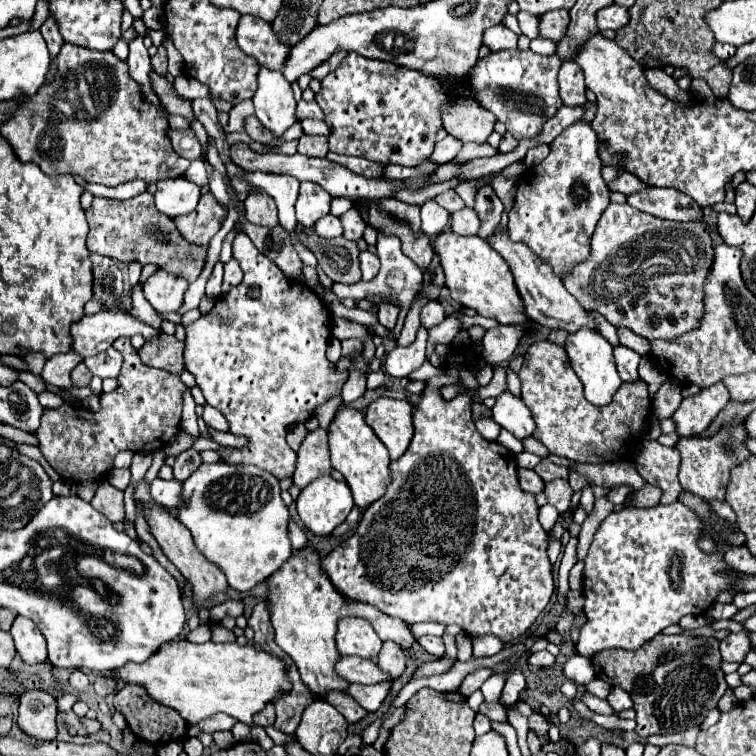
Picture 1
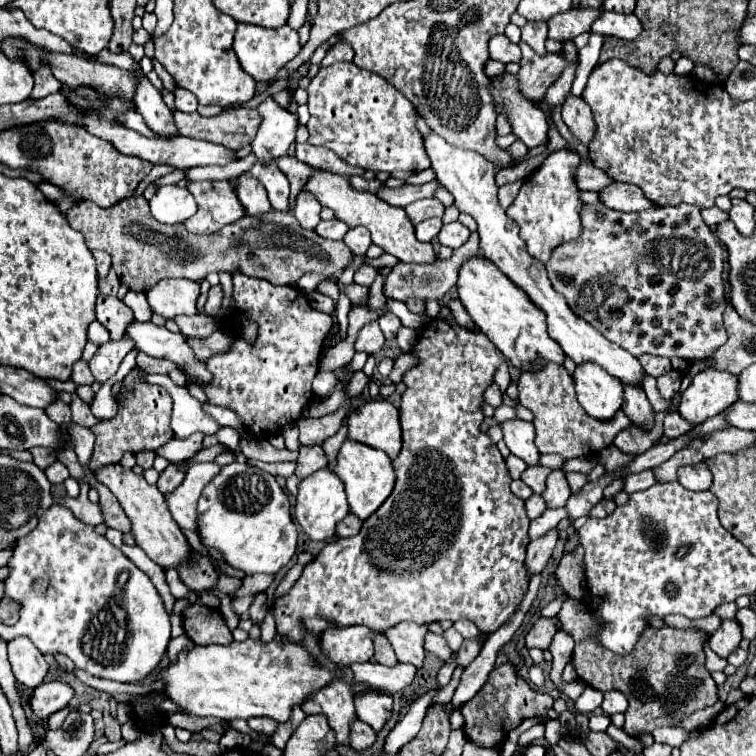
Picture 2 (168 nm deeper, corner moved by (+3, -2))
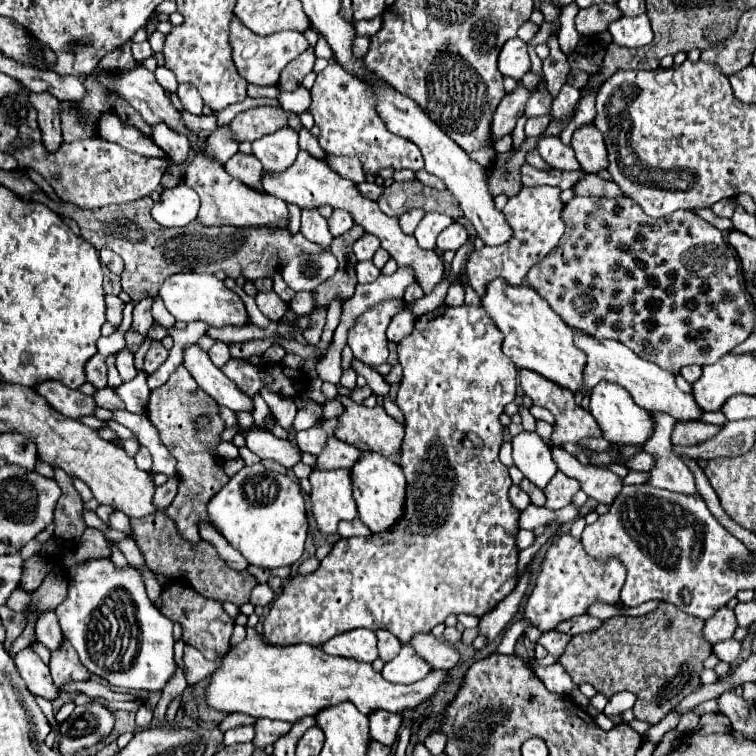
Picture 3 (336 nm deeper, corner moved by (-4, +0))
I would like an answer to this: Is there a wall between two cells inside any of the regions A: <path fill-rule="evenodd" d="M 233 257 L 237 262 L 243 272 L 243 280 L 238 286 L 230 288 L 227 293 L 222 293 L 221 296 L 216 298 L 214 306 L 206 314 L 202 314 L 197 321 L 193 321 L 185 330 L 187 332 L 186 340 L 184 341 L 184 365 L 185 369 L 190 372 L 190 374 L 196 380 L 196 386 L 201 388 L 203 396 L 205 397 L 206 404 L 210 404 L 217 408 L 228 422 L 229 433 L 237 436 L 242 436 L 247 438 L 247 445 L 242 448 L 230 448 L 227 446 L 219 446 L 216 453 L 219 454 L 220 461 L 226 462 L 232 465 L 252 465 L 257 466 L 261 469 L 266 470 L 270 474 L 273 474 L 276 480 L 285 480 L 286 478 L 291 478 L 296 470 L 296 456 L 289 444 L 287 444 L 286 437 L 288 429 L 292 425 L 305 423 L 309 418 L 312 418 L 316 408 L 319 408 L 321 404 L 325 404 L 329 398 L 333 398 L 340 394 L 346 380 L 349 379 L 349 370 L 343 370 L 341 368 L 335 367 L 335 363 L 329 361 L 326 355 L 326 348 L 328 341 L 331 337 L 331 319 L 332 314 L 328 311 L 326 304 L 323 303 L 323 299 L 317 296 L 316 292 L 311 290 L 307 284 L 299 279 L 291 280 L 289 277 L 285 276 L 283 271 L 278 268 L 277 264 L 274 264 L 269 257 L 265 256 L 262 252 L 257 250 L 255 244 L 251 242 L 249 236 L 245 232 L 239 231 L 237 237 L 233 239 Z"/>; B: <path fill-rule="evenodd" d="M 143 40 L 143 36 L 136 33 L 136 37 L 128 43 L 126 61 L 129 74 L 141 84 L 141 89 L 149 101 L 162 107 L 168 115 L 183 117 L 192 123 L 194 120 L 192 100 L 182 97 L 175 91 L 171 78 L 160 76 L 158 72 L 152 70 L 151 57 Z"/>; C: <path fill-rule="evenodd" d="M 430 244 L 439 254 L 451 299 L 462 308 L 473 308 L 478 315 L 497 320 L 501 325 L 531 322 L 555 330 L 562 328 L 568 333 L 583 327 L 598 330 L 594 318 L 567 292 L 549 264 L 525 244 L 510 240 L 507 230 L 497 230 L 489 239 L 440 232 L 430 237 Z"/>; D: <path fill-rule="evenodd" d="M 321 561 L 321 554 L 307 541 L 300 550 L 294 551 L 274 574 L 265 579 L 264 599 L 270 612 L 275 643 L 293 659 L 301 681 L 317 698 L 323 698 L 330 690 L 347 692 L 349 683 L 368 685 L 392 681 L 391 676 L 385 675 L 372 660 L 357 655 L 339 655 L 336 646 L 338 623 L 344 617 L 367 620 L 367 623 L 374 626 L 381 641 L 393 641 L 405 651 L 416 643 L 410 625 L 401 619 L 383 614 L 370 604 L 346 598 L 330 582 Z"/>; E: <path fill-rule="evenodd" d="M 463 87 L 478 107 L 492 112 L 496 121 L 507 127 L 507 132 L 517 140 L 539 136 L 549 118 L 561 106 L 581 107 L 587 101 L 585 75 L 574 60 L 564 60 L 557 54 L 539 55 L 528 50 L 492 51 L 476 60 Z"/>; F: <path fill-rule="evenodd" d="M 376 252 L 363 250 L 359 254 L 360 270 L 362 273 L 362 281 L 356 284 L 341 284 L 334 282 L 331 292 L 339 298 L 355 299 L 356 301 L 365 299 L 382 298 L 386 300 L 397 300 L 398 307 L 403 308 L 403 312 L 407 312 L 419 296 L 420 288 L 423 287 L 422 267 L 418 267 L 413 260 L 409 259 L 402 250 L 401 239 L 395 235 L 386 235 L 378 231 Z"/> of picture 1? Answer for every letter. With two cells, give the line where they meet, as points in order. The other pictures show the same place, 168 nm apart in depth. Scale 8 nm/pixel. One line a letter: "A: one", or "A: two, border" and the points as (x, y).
A: one
B: two, border (151, 68), (148, 71), (150, 86), (161, 106)
C: two, border (488, 239), (488, 243), (508, 265), (521, 300), (523, 313), (530, 321)
D: two, border (339, 655), (333, 665), (333, 670), (341, 678), (350, 682)
E: two, border (563, 62), (557, 72), (559, 94), (563, 105)
F: two, border (377, 254), (376, 256), (379, 260), (377, 272), (370, 279), (362, 281)

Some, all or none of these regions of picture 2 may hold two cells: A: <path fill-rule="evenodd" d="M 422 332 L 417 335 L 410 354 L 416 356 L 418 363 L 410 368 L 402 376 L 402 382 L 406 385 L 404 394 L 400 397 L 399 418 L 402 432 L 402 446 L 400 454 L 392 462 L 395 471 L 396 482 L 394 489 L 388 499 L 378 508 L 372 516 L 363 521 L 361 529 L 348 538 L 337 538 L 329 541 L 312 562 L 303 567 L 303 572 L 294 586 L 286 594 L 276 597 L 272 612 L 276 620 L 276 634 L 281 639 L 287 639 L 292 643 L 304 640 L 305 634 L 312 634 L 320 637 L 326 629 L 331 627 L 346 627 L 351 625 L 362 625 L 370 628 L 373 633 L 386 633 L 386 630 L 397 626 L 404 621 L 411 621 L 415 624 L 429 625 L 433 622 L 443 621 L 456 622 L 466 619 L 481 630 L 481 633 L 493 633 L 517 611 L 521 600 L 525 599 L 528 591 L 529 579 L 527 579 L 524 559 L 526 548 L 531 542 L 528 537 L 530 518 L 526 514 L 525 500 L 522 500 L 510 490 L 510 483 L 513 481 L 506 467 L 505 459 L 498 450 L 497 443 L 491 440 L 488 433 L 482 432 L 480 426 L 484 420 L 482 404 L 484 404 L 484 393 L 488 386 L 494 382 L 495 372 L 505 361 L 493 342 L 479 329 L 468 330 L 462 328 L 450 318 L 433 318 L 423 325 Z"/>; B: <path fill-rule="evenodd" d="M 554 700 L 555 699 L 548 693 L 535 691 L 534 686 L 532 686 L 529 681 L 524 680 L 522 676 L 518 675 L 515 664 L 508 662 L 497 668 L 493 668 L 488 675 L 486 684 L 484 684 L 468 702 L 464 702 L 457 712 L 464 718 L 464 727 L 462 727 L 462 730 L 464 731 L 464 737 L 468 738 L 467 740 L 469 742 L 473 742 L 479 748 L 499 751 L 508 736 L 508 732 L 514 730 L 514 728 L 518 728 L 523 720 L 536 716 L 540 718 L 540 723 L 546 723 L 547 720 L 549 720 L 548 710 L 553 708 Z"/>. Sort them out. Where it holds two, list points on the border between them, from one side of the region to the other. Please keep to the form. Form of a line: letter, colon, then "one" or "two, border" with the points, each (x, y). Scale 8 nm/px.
A: one
B: one

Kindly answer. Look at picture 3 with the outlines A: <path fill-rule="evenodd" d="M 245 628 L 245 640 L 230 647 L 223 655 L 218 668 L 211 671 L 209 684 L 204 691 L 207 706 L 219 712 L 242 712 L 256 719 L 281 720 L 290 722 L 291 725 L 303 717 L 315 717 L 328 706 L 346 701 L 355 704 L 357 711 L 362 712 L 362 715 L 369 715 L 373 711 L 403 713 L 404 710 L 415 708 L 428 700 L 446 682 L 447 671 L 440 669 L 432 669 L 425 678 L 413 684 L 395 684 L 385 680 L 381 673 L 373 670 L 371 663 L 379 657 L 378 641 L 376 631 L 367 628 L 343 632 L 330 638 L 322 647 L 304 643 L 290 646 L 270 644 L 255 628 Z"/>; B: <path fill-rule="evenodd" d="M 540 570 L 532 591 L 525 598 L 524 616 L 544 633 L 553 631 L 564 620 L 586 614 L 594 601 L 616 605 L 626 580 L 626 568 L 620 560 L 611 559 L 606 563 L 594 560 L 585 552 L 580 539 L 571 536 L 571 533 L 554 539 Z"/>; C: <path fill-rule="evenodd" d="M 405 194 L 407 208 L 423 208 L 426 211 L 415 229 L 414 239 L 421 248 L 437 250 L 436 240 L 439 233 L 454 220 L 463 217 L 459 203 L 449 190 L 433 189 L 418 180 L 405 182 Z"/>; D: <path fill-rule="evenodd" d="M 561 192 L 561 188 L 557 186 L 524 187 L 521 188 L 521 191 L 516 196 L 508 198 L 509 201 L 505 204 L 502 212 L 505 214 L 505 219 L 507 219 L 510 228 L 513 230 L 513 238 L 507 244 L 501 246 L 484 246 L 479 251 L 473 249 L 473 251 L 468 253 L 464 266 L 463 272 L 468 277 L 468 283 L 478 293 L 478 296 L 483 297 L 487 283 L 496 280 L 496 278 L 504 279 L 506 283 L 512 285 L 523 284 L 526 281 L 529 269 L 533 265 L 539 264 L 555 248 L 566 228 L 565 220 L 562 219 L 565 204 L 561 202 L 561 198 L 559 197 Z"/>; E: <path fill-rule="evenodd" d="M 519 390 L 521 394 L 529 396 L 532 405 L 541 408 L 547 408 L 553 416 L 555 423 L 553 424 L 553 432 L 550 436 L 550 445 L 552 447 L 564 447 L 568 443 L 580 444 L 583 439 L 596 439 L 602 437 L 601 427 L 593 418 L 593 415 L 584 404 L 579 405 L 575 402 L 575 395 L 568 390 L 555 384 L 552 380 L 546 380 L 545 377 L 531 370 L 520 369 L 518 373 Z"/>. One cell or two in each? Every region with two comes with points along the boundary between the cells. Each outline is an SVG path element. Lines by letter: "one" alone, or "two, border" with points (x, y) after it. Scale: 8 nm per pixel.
A: two, border (322, 647), (323, 650), (331, 655), (353, 657), (358, 661), (370, 663)
B: one
C: two, border (426, 212), (437, 211), (448, 215), (453, 220)
D: one
E: one

